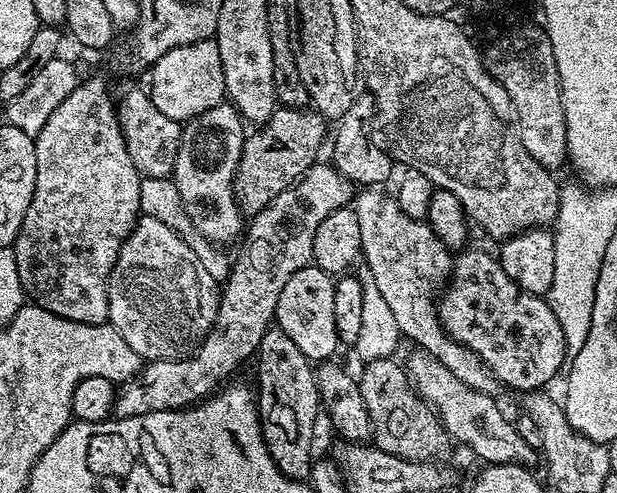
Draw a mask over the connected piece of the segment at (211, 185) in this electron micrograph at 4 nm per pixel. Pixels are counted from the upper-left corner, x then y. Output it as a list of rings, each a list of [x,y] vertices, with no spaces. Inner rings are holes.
[[[223,101],[183,126],[180,149],[177,150],[172,176],[177,191],[187,206],[211,204],[209,213],[197,216],[196,222],[201,233],[218,245],[226,245],[224,243],[235,238],[236,241],[244,229],[244,215],[234,198],[234,175],[238,171],[246,136],[243,126],[237,108]]]

